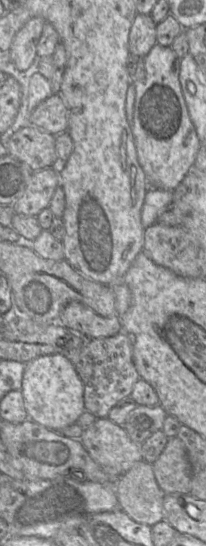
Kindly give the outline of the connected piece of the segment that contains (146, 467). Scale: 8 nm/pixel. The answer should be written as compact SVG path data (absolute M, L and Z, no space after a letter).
M139 461L114 480L119 509L132 520L150 527L164 520L166 493L157 484L152 464Z

